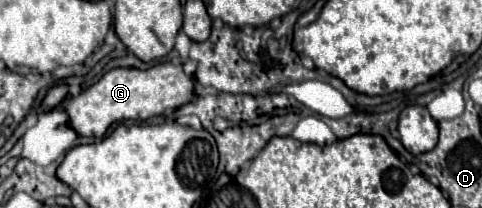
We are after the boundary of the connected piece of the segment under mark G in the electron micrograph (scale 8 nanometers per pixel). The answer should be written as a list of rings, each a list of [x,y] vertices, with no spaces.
[[[161,62],[149,69],[115,67],[107,71],[95,85],[71,97],[63,109],[67,113],[69,125],[83,137],[103,137],[105,131],[115,121],[145,121],[149,117],[161,115],[165,109],[177,109],[195,97],[193,79],[183,73],[181,65]]]

